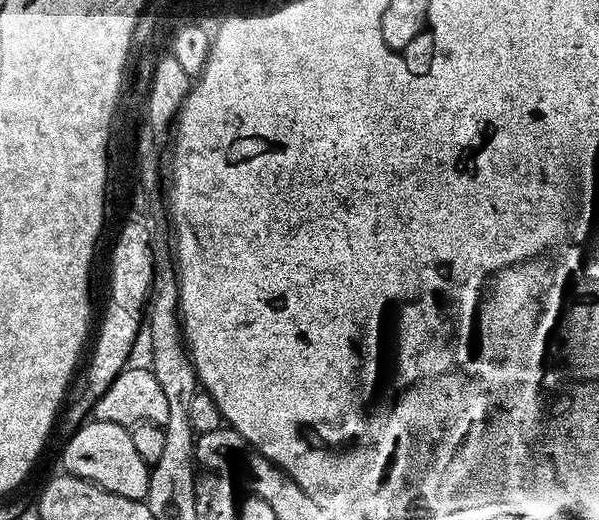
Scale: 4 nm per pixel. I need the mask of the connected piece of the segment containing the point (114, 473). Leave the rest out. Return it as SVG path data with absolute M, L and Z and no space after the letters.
M87 420L73 434L65 438L66 446L62 449L61 468L77 477L88 479L116 495L124 495L137 501L145 498L148 491L150 466L132 444L130 429L125 425Z

